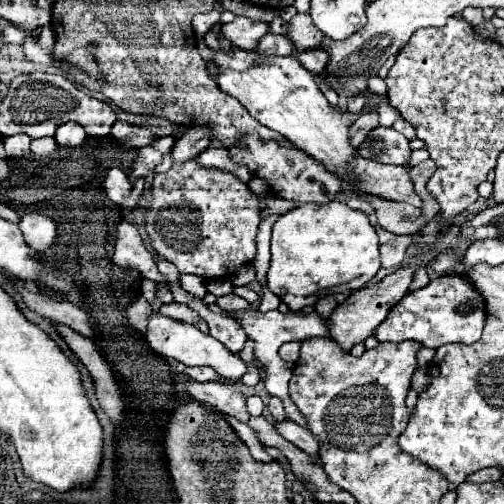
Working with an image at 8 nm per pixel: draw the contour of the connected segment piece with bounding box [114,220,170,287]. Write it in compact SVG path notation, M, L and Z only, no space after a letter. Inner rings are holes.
M126 220L118 226L118 240L114 248L114 262L122 268L134 268L144 278L150 278L154 282L165 283L170 287L164 276L158 272L158 268L152 254L144 246L136 226L130 226Z

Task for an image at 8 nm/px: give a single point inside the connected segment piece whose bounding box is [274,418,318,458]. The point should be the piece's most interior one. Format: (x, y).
(301, 437)

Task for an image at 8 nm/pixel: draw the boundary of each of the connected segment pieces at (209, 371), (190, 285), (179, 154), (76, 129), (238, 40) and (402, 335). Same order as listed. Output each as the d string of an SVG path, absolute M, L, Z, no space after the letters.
M190 366L184 370L192 380L198 382L210 382L210 380L220 380L220 376L214 372L214 368L206 368L206 366Z
M180 274L180 286L182 286L186 292L190 292L190 294L194 294L194 296L198 296L198 298L204 298L204 294L206 294L206 282L204 282L202 278L198 278L198 276Z
M190 128L186 130L172 148L172 160L174 162L186 162L194 160L198 154L202 154L210 144L210 130L208 128Z
M70 122L70 124L58 126L54 138L60 146L82 146L86 142L86 132L80 124Z
M238 16L230 24L222 24L222 34L232 42L232 46L242 50L256 50L260 38L268 34L268 24L246 16Z
M448 274L434 278L422 290L408 292L388 312L388 318L376 328L374 336L380 342L416 340L422 342L426 348L440 348L452 342L474 344L482 336L484 324L486 324L486 300L482 300L480 292L466 278Z

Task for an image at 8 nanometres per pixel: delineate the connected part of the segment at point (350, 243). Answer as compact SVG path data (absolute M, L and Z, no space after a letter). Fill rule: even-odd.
M330 202L330 204L304 204L292 208L282 214L272 228L272 260L268 270L266 286L290 308L290 312L300 312L306 306L314 306L318 302L318 294L330 292L350 292L366 286L370 278L380 268L380 252L378 252L378 236L372 224L368 222L364 212L352 210L346 202Z

